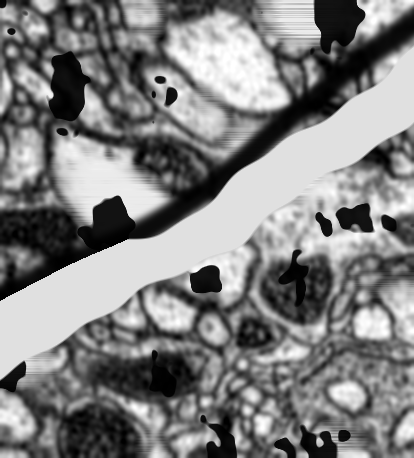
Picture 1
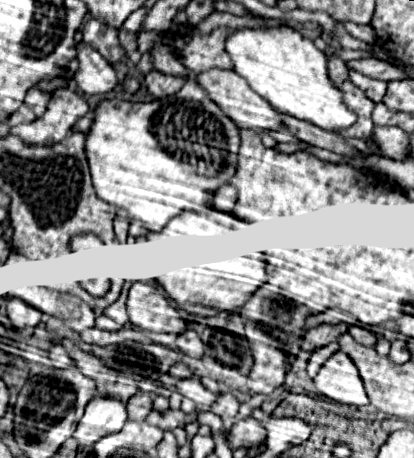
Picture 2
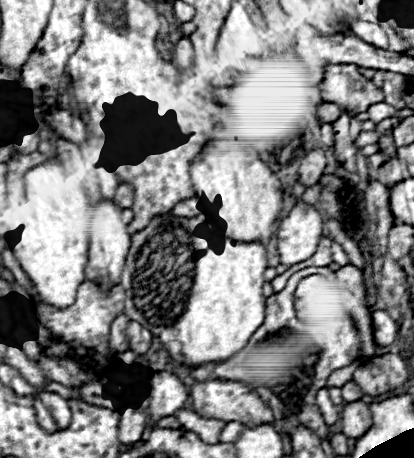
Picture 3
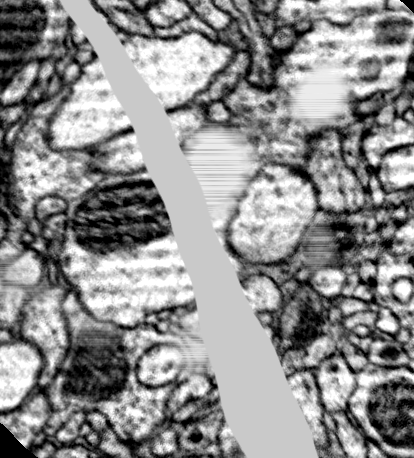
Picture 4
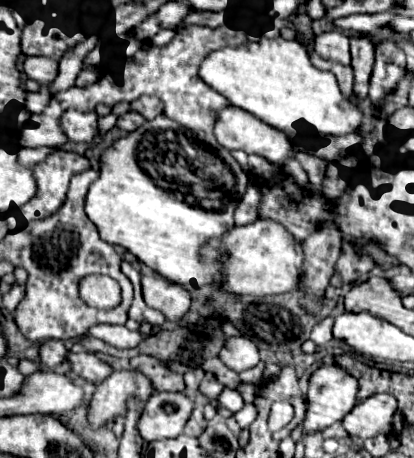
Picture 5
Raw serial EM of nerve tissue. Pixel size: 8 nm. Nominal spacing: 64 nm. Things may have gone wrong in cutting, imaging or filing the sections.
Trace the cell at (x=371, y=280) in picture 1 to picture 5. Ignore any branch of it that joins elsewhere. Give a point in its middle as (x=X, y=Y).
(x=400, y=282)

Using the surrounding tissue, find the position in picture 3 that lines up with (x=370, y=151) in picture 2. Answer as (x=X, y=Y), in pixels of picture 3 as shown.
(x=54, y=137)

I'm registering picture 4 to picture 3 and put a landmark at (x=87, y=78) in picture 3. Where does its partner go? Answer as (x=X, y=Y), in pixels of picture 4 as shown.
(x=311, y=49)

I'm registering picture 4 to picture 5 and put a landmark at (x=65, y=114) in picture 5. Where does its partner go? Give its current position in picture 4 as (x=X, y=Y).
(x=13, y=268)

